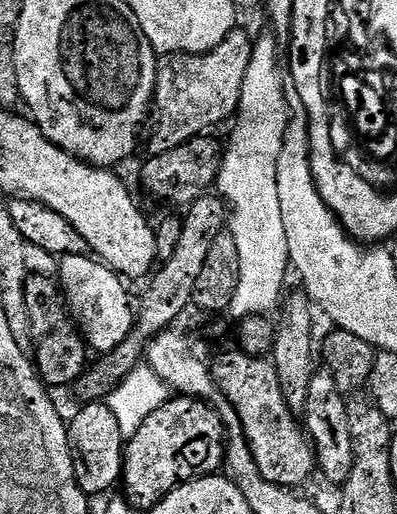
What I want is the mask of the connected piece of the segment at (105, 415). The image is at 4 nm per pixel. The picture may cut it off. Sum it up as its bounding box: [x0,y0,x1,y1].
[68,402,124,498]

